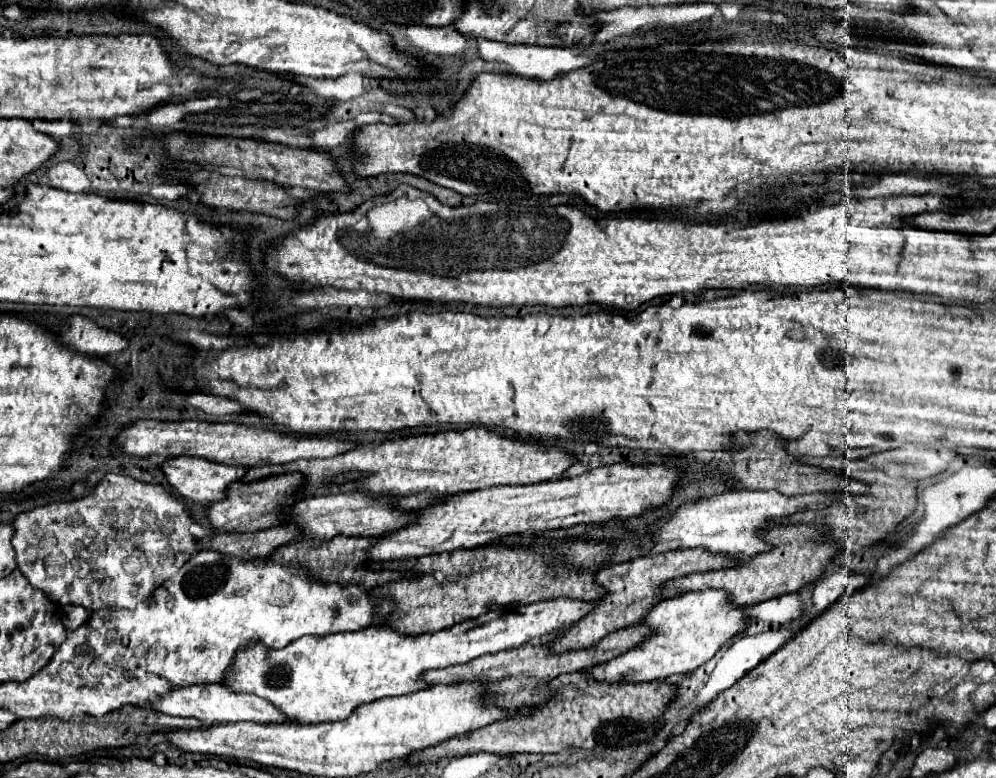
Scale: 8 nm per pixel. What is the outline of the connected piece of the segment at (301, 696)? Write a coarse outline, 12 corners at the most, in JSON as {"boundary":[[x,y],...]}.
{"boundary":[[594,603],[488,611],[236,655],[222,685],[290,723],[426,689],[420,675],[560,633]]}

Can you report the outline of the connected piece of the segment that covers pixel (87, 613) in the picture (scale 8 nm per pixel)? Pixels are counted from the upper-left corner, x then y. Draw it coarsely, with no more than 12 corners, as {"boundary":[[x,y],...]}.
{"boundary":[[68,607],[66,629],[76,631],[92,617],[86,607]]}

